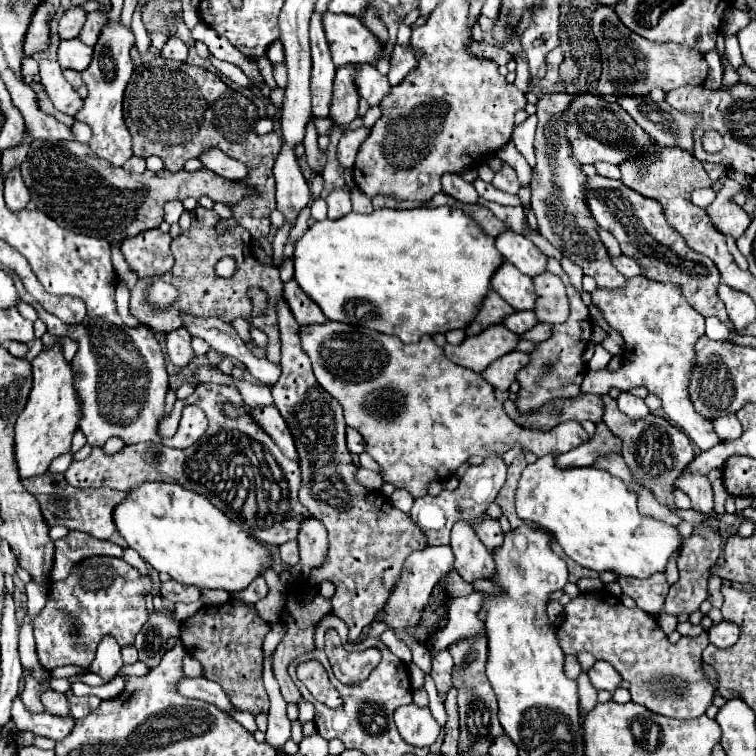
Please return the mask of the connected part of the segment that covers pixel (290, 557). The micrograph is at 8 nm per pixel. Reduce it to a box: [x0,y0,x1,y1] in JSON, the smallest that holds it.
[280,540,300,568]

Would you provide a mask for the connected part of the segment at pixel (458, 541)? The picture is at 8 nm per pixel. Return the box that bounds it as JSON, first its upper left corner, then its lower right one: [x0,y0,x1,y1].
[450,522,494,582]

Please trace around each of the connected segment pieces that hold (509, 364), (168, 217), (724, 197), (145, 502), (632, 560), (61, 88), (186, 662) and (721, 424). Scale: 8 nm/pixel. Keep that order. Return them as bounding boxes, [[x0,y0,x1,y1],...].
[[482,350,528,390],[164,200,184,224],[706,178,750,240],[114,482,270,590],[516,454,680,578],[40,60,82,116],[182,654,202,678],[714,414,742,440]]

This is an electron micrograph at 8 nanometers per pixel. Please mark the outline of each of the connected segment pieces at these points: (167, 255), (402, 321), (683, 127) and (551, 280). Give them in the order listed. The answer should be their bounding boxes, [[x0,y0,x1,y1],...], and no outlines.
[[120,228,174,280],[294,206,502,342],[616,96,700,154],[534,270,568,324]]

